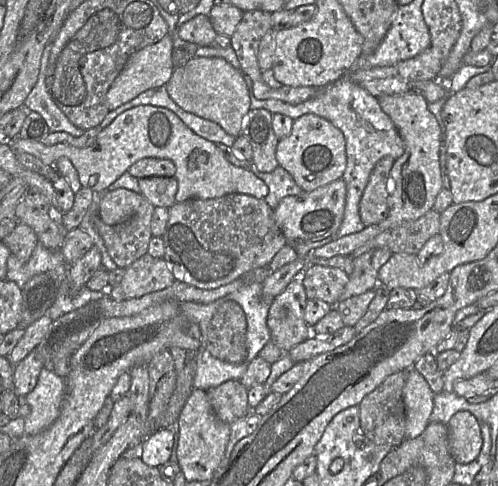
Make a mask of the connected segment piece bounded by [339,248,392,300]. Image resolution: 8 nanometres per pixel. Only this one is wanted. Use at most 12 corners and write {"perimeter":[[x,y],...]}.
{"perimeter":[[372,249],[353,258],[339,300],[375,290],[392,253]]}

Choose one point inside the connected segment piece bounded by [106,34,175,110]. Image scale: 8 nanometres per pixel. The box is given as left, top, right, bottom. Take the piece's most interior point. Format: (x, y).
(151, 67)

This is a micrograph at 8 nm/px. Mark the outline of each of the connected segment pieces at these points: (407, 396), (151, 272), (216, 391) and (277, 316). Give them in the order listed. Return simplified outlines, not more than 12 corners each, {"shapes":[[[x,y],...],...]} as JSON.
{"shapes":[[[408,369],[403,388],[405,439],[418,437],[430,423],[433,392]],[[146,253],[109,288],[116,301],[163,290],[174,281],[165,260]],[[228,380],[206,391],[227,424],[252,412],[248,389]],[[300,277],[270,306],[271,340],[287,353],[312,335]]]}

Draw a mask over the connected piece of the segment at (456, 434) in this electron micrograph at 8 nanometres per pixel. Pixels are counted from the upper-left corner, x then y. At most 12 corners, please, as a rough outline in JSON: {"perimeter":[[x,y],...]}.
{"perimeter":[[468,411],[447,423],[456,463],[475,460],[482,447],[480,424]]}

